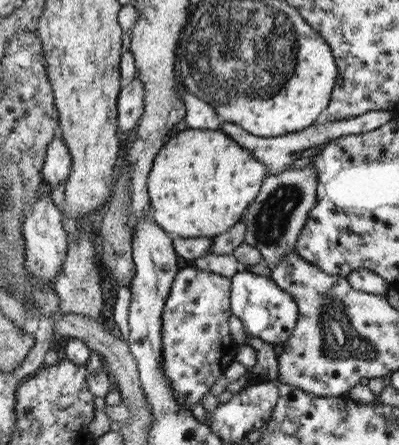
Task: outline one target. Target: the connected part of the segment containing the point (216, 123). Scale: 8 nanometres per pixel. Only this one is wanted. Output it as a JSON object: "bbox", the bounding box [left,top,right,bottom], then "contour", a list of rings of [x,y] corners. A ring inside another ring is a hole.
{"bbox":[184,89,222,129],"contour":[[[187,89],[184,98],[187,103],[186,125],[190,129],[220,129],[222,120],[217,110],[208,101],[200,98],[191,89]]]}

